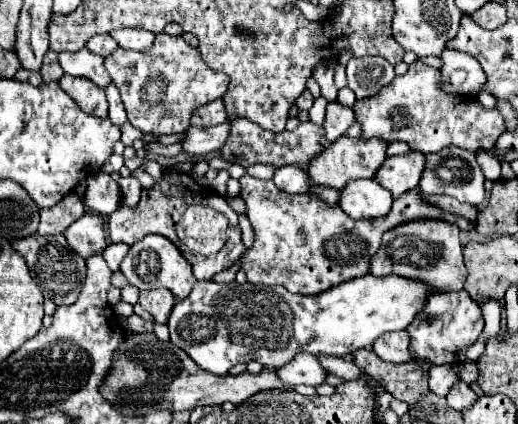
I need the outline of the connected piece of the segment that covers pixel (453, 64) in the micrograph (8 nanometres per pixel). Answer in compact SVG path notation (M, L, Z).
M445 50L441 54L441 86L453 94L477 96L485 86L485 72L481 64L465 52Z

